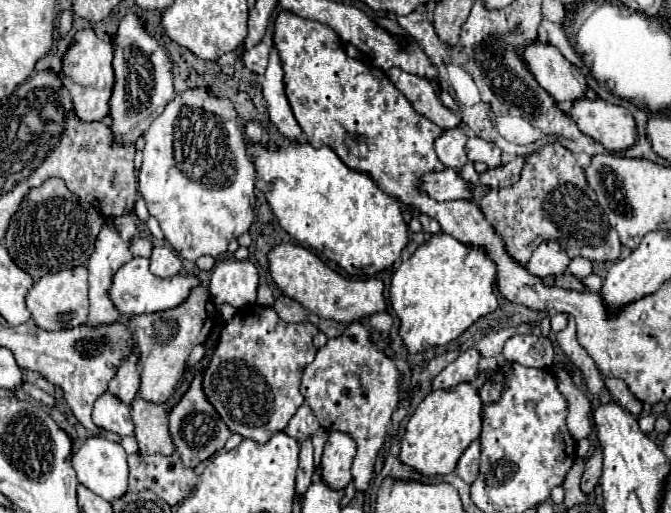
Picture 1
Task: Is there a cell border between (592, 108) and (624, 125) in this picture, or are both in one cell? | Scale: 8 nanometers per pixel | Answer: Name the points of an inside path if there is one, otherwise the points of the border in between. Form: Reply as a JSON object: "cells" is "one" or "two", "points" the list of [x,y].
{"cells":"one","points":[[608,118]]}

